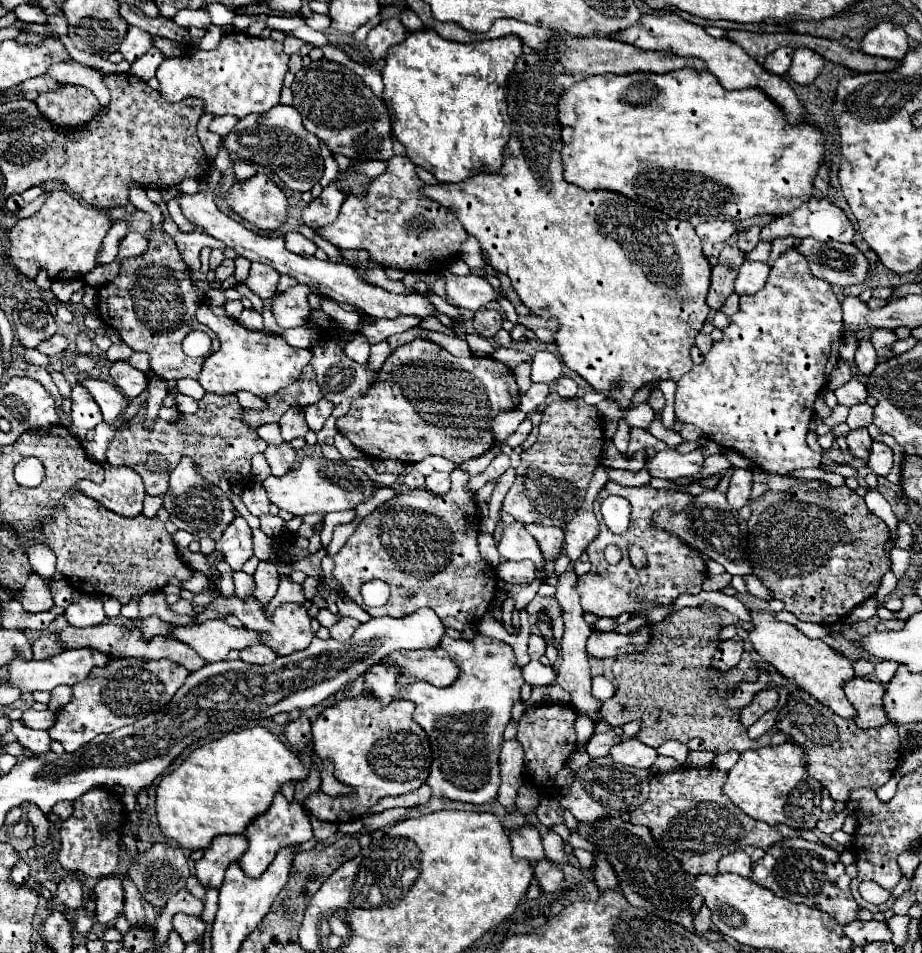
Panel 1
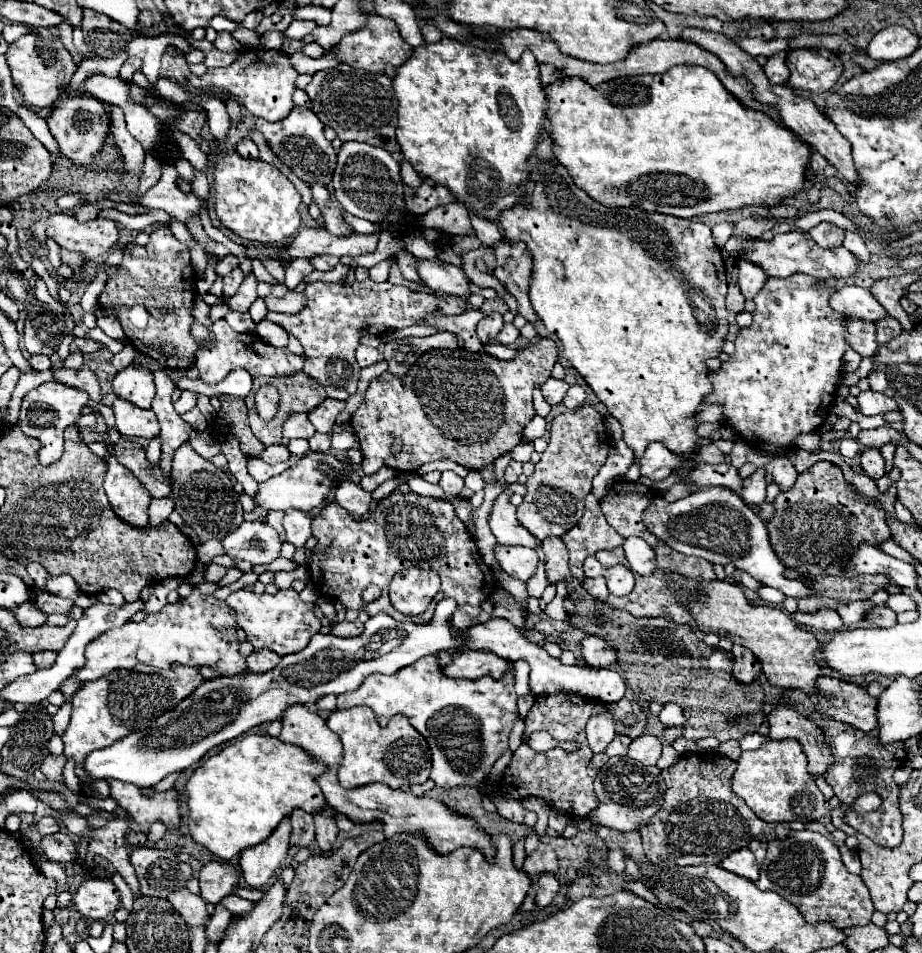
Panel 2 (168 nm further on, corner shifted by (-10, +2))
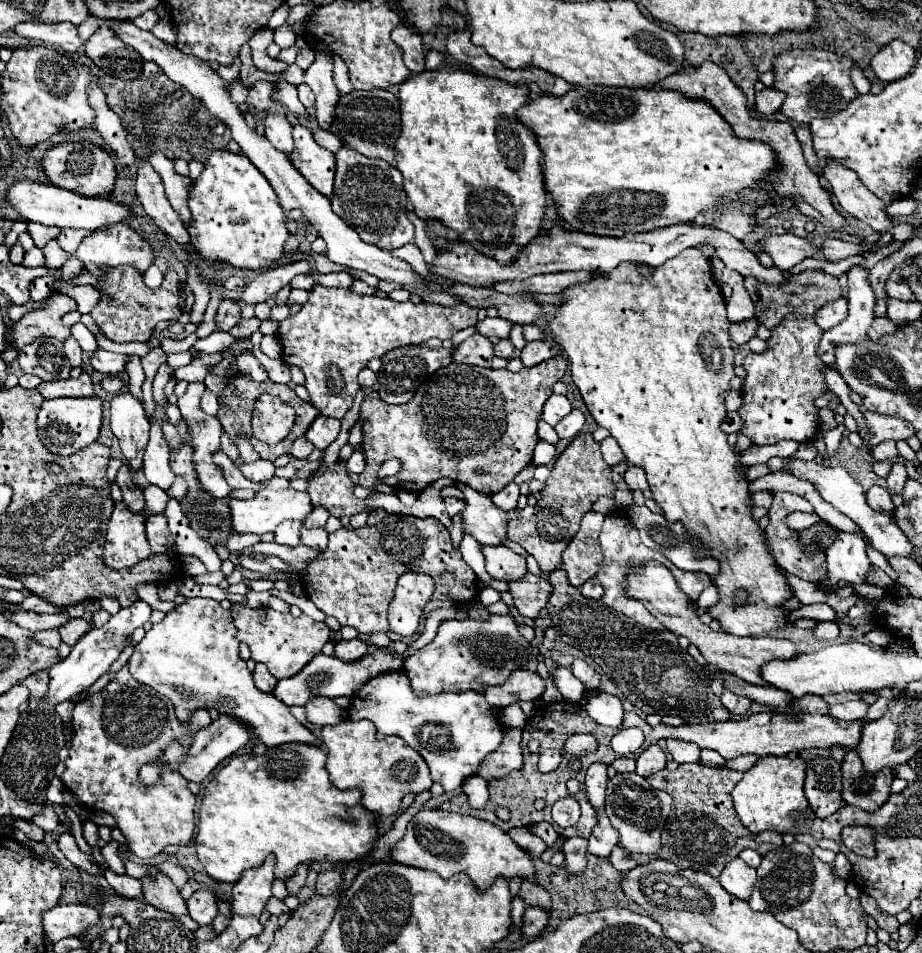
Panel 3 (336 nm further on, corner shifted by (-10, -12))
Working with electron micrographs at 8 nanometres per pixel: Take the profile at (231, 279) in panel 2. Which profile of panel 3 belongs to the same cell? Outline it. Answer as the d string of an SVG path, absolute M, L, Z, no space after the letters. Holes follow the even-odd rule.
M224 299L218 307L218 313L216 313L216 329L218 331L230 331L230 327L234 327L238 321L240 321L238 303Z

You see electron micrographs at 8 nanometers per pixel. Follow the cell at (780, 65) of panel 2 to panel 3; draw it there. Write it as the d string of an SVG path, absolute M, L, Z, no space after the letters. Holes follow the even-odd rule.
M770 87L770 89L762 89L760 93L756 93L756 99L754 99L756 111L762 113L762 115L776 113L776 111L780 109L782 101L784 101L782 91L776 91L776 89L772 89L772 87Z

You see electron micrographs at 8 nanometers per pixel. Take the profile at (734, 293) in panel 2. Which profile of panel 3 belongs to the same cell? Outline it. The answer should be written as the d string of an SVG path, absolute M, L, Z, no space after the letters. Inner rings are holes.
M748 319L748 321L742 321L742 323L732 323L730 325L730 337L736 345L744 345L752 337L756 337L756 329L758 329L756 319Z

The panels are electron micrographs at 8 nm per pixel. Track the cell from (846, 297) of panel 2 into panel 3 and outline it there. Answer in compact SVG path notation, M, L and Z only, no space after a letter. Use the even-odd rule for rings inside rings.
M840 297L832 303L826 303L824 307L820 307L814 315L814 321L818 323L820 329L828 331L830 327L838 325L842 319L846 319L846 313L848 313L848 307L846 307L846 299Z

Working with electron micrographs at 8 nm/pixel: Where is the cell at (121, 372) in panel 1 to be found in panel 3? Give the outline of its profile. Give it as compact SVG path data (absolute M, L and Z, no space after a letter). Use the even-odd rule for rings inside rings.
M120 393L110 403L110 429L120 443L122 455L132 471L142 467L150 423L144 407L130 393Z

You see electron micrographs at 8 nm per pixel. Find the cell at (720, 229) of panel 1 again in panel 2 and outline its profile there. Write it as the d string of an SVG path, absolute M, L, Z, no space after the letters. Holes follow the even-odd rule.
M748 217L748 219L742 219L742 221L738 221L736 225L734 225L734 235L746 235L746 237L760 237L764 231L768 231L768 229L772 229L776 225L776 221L774 219L770 219L770 221L756 221L756 219L752 219L752 217Z

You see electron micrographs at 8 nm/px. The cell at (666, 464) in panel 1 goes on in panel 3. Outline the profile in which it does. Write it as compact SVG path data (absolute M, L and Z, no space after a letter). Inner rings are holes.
M630 465L630 467L626 469L626 473L624 473L624 483L626 483L628 489L632 489L632 491L636 491L636 489L646 491L646 489L648 489L646 473L644 473L640 467L634 467L634 465Z

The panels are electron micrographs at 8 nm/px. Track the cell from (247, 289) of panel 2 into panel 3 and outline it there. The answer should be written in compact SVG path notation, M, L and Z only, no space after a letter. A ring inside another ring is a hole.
M256 317L250 319L250 321L240 321L236 327L230 329L230 335L234 335L236 339L246 339L246 337L250 337L254 331L258 331L258 327L260 327L260 321L258 321Z

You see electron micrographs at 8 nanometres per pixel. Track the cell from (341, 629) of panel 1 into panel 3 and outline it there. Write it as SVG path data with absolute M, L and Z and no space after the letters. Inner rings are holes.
M352 639L352 641L338 641L336 645L336 657L344 663L354 663L358 659L362 659L366 655L366 643L360 639Z

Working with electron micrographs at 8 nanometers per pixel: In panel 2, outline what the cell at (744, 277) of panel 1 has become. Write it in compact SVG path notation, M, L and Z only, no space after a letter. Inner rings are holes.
M740 261L738 263L738 285L742 289L742 295L746 299L752 299L754 295L758 295L758 291L764 287L766 283L766 273L760 269L760 265L754 265L752 261Z

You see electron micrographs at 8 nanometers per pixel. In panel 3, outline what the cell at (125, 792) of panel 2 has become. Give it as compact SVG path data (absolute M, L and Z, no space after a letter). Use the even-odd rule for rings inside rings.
M122 667L100 693L74 705L74 735L62 783L90 811L110 813L122 835L128 839L130 851L140 859L156 857L168 845L188 845L196 827L196 795L190 793L188 781L178 771L160 763L160 757L172 741L190 747L190 735L210 723L210 713L198 709L190 723L182 725L174 715L172 703L162 705L162 701L152 695L150 687L138 683L128 667ZM152 763L160 763L160 781L146 785L138 779L138 771L142 765Z

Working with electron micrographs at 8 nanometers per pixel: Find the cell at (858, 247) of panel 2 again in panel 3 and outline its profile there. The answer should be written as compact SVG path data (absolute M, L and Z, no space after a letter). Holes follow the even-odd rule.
M852 267L848 271L848 307L850 313L846 321L828 329L818 343L818 357L824 365L834 363L834 347L838 343L858 343L868 335L868 327L874 319L874 293L868 285L868 271Z

